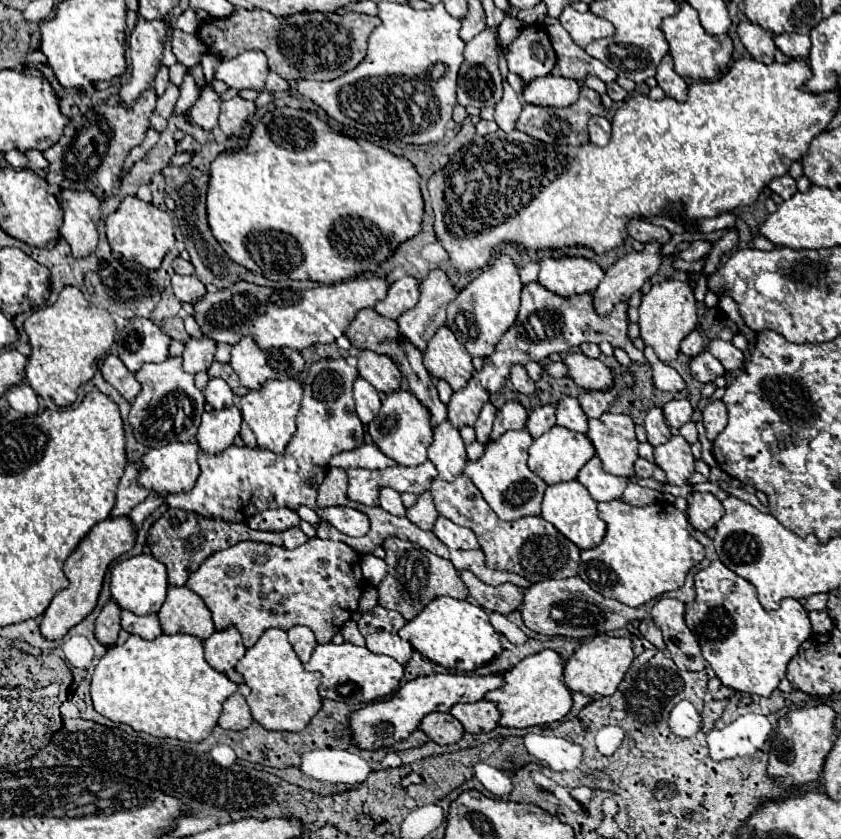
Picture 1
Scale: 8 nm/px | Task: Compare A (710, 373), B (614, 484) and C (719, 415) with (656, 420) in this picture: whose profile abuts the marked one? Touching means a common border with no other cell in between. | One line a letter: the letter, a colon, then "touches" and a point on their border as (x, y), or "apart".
A: apart
B: apart
C: apart

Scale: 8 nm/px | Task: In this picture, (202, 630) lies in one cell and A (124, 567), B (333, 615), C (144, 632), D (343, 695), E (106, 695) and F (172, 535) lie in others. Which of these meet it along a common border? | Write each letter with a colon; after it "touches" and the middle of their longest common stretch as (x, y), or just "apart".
A: touches (165, 599)
B: touches (203, 603)
C: touches (159, 622)
D: apart
E: touches (184, 633)
F: touches (177, 586)

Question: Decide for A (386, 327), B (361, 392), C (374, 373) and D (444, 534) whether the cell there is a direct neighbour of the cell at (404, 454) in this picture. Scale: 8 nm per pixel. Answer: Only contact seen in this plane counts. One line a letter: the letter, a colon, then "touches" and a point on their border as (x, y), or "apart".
A: touches (424, 406)
B: touches (377, 412)
C: touches (391, 392)
D: apart

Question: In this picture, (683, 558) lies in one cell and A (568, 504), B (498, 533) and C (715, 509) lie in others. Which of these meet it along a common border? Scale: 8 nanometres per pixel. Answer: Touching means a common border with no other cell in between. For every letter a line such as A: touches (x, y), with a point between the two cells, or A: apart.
A: touches (603, 534)
B: touches (579, 562)
C: touches (687, 519)

